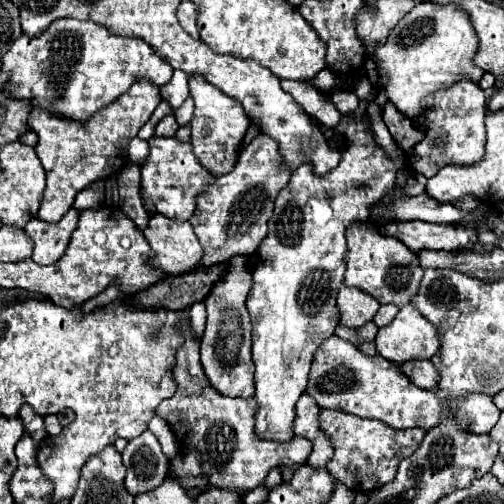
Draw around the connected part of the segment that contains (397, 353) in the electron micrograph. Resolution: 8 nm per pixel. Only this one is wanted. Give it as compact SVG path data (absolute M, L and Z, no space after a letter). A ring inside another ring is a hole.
M412 304L400 308L396 320L388 326L382 326L376 334L376 352L390 362L426 360L434 356L438 348L438 330L434 324L422 318Z

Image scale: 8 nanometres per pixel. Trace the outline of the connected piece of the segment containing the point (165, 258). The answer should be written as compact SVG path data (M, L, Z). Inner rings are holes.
M154 214L154 216L150 216L150 222L144 230L144 238L148 240L148 244L152 246L152 250L156 254L150 264L154 264L156 268L162 268L166 274L178 276L182 272L194 268L202 258L202 246L188 220L172 220L172 218Z

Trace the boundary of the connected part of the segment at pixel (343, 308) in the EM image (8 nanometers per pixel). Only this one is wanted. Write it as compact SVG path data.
M350 286L340 288L336 304L340 308L340 324L348 328L360 328L362 324L370 322L380 308L374 296Z

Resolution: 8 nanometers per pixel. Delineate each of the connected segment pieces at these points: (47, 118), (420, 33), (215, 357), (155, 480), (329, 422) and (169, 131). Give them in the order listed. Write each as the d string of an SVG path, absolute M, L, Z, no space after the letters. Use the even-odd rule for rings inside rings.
M136 80L114 104L94 112L84 122L54 116L42 108L34 108L28 118L29 126L38 134L36 154L46 170L46 190L38 218L44 222L58 222L74 204L76 194L96 180L116 174L126 162L126 144L138 134L140 126L152 116L160 102L158 86L150 80Z
M420 2L400 20L400 24L388 36L386 44L376 46L376 58L380 62L378 72L388 80L384 88L388 100L404 116L422 116L422 98L428 94L448 88L460 78L480 82L484 72L472 62L476 52L478 36L464 8L454 8L454 4L440 6L436 2Z
M234 256L228 260L228 272L224 280L214 284L210 294L206 296L204 304L208 310L208 322L206 322L206 332L200 342L200 360L202 368L210 380L210 384L224 396L232 398L252 398L254 396L254 362L252 362L252 322L250 314L246 310L246 296L252 288L252 268L248 266L250 256Z
M150 430L142 432L138 438L132 438L132 440L128 442L128 446L126 446L124 452L122 452L122 460L124 460L124 466L128 468L128 474L126 474L124 484L126 484L128 492L134 494L134 496L158 488L158 486L164 482L164 478L168 476L168 462L170 462L170 460L164 456L158 438L156 438Z
M320 410L320 430L328 436L334 456L326 464L326 470L334 480L342 482L354 492L372 492L396 478L398 464L412 456L424 440L424 428L394 430L384 422L358 418L342 410Z
M160 120L156 126L156 136L174 136L178 130L176 120Z

